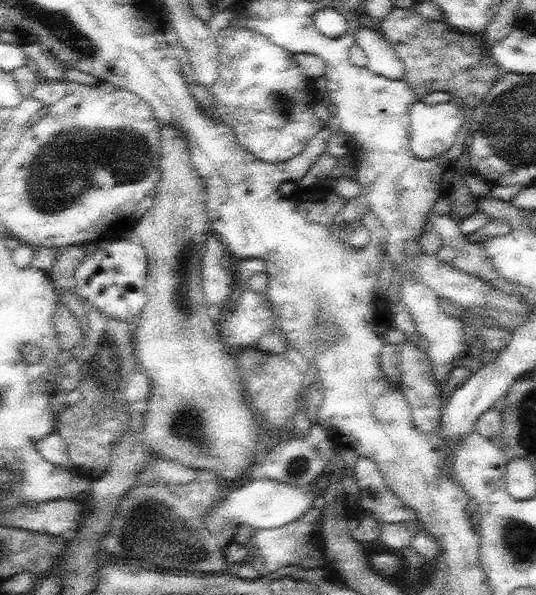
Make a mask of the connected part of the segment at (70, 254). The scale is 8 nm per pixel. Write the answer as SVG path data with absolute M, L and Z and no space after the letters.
M83 244L59 248L58 259L47 270L55 287L75 291L74 272L86 258Z

